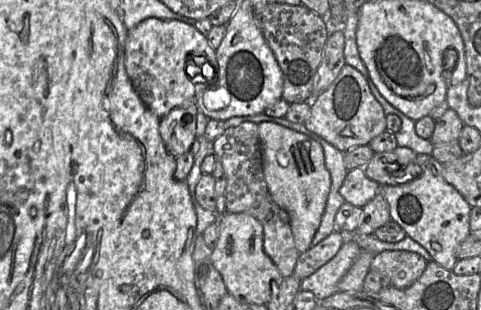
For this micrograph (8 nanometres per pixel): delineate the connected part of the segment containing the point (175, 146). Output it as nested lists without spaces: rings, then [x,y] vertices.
[[[192,103],[172,109],[160,120],[160,135],[167,151],[175,158],[190,151],[197,138],[197,113],[198,106]]]

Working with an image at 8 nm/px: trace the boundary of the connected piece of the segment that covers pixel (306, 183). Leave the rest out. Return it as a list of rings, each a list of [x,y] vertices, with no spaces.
[[[261,122],[258,131],[264,178],[273,201],[287,212],[294,243],[300,253],[311,247],[320,226],[331,188],[321,144],[298,131],[275,122]]]

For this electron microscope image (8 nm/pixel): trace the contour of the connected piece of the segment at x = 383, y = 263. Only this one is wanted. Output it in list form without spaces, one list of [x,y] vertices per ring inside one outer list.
[[[386,250],[373,255],[370,270],[379,271],[398,289],[410,287],[424,272],[427,262],[419,254]]]

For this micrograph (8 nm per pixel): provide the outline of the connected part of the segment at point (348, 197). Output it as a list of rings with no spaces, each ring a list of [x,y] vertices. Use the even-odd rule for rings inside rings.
[[[354,168],[347,172],[339,192],[346,203],[363,208],[380,192],[380,187],[380,184],[366,176],[363,168]]]

